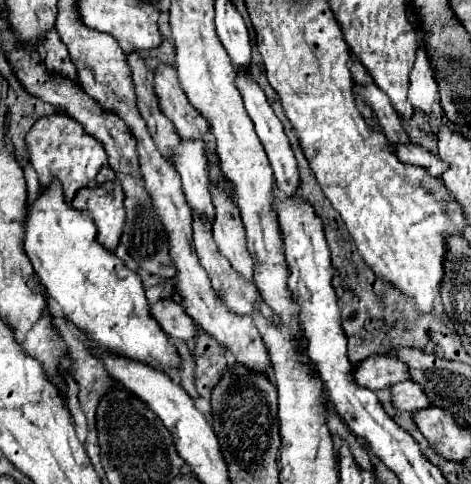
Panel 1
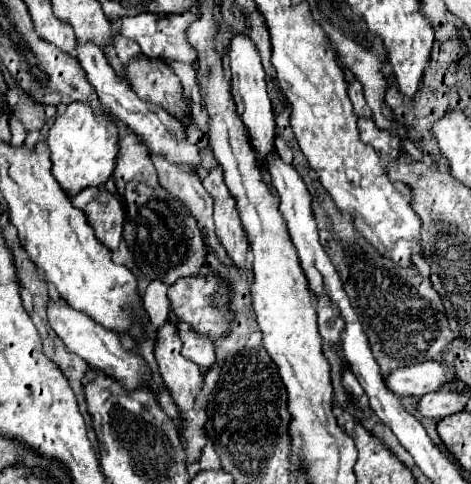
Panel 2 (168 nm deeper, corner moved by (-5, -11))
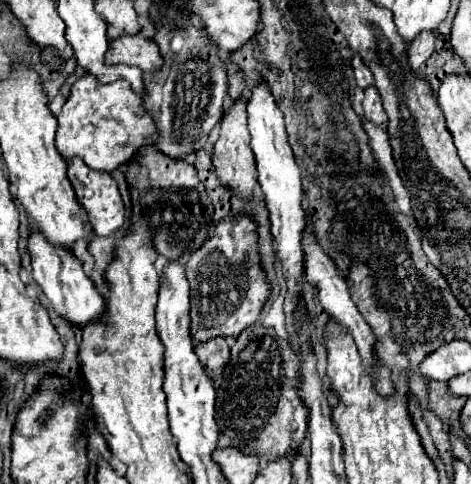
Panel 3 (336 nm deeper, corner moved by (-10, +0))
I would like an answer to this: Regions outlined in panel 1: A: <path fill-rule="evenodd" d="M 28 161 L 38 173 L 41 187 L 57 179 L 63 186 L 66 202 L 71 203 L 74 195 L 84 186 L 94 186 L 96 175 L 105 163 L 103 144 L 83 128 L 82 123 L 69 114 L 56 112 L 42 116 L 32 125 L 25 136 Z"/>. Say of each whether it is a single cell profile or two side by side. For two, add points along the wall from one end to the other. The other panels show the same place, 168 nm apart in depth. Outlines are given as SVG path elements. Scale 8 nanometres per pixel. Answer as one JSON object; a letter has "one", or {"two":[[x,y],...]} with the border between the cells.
{"A":"one"}

